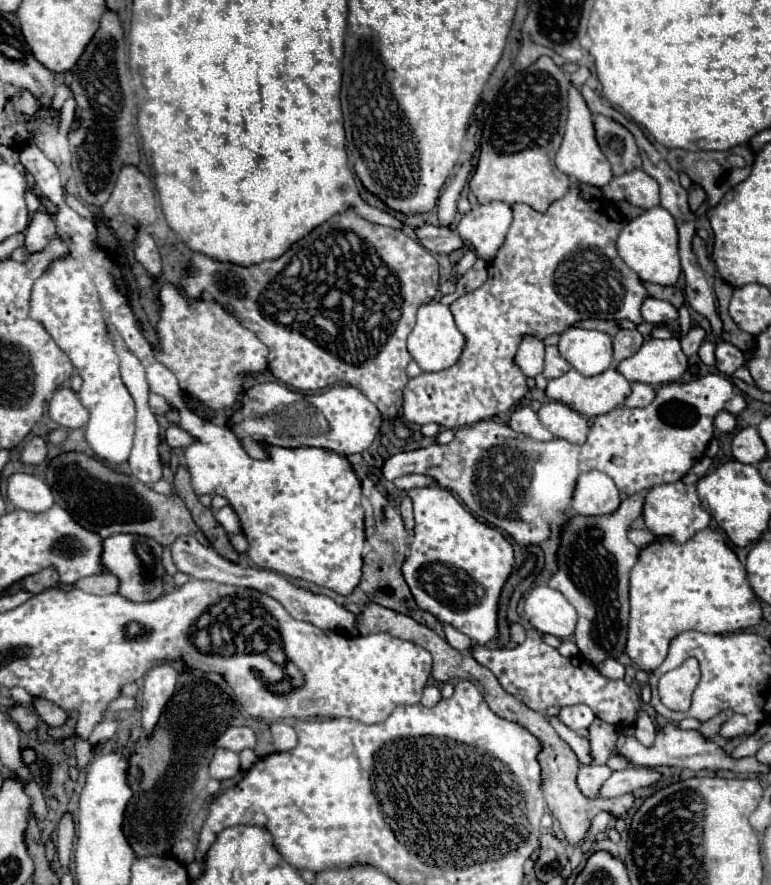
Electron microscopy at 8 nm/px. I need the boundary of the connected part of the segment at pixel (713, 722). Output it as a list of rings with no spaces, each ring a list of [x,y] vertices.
[[[728,709],[728,711],[722,711],[720,715],[716,715],[716,717],[708,719],[708,721],[704,721],[702,727],[700,727],[700,733],[706,735],[706,737],[714,737],[714,735],[720,731],[722,723],[726,723],[726,721],[730,719],[730,715],[732,715],[732,711]]]

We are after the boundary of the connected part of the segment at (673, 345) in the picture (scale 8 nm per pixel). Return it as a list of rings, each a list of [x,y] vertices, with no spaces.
[[[648,339],[644,341],[644,345],[640,347],[638,353],[634,353],[628,359],[622,359],[622,363],[616,365],[616,371],[622,373],[630,383],[638,381],[638,383],[648,383],[648,385],[662,385],[662,383],[674,383],[682,377],[682,373],[686,371],[688,361],[686,355],[680,349],[680,341],[678,339]]]

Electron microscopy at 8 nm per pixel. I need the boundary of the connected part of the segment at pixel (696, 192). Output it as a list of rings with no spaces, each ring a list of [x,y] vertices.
[[[692,183],[692,187],[688,189],[690,191],[690,199],[688,199],[688,203],[690,203],[690,209],[692,211],[696,211],[702,203],[704,203],[704,199],[706,199],[706,193],[702,191],[702,187],[698,187],[696,183]]]

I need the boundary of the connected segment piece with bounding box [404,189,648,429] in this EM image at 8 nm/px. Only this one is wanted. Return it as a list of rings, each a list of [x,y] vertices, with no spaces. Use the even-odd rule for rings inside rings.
[[[570,189],[560,201],[552,203],[544,215],[528,205],[514,205],[512,209],[514,221],[510,225],[510,233],[488,267],[486,283],[458,297],[450,305],[456,327],[466,339],[458,363],[438,373],[418,375],[404,387],[404,417],[408,423],[438,423],[448,429],[460,429],[512,409],[528,391],[526,377],[514,363],[516,349],[526,335],[544,341],[548,335],[560,335],[576,321],[592,317],[630,319],[636,325],[642,323],[640,305],[648,297],[648,291],[640,277],[620,259],[616,251],[616,239],[626,221],[618,209],[614,209],[614,205],[608,201],[584,201],[578,197],[578,189]]]

